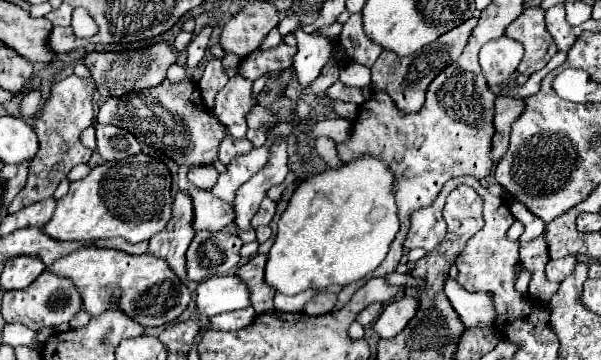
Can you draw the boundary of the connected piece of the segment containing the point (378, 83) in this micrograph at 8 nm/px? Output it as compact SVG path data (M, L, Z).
M476 18L466 20L464 24L456 26L454 30L446 32L444 36L440 36L436 42L432 42L432 44L424 46L422 50L414 52L412 56L396 56L394 52L384 50L372 66L372 86L376 90L388 92L388 96L392 98L396 108L402 110L404 114L418 112L424 106L428 84L438 76L438 72L442 72L446 66L450 66L452 62L456 62L460 58L460 54L462 54L464 46L468 44L470 32L474 30L476 22L478 22Z

